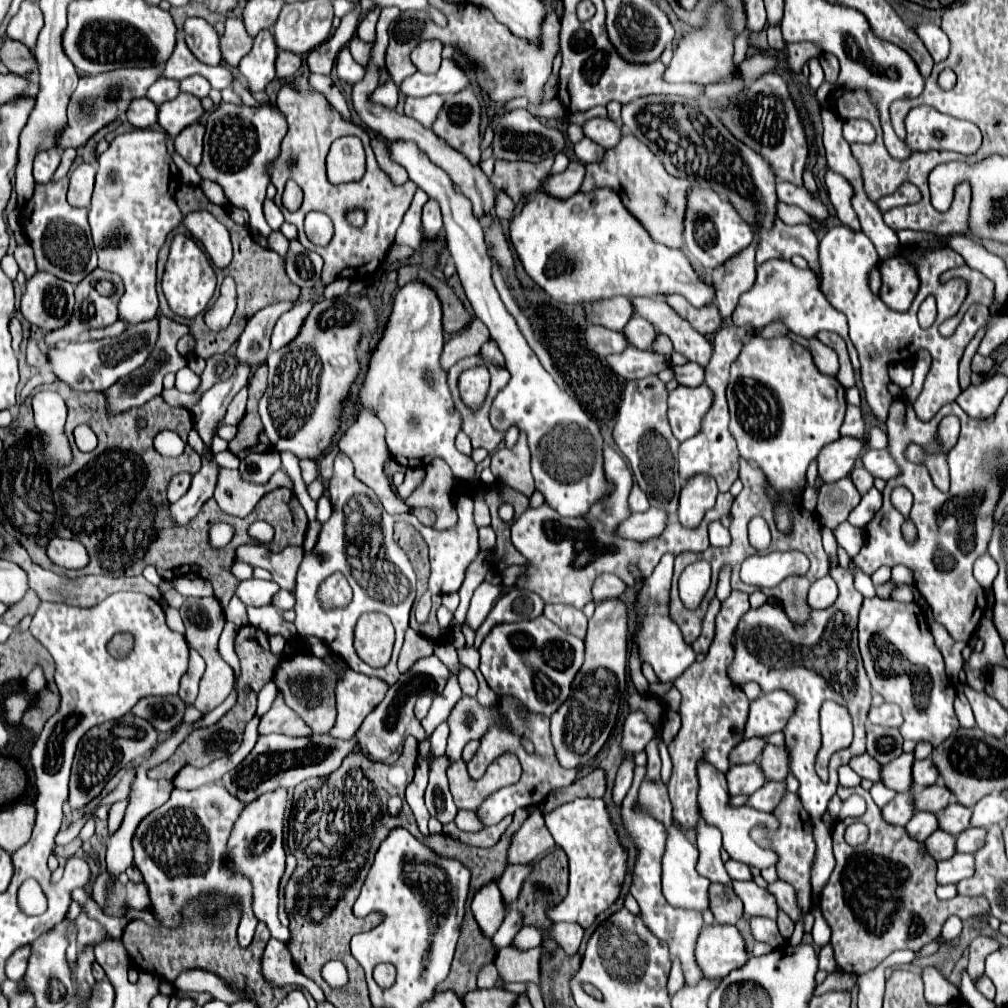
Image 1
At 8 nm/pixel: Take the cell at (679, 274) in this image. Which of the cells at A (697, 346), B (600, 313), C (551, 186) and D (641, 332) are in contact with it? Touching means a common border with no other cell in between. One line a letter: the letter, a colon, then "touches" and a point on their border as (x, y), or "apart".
A: touches (646, 296)
B: touches (605, 298)
C: touches (555, 197)
D: apart

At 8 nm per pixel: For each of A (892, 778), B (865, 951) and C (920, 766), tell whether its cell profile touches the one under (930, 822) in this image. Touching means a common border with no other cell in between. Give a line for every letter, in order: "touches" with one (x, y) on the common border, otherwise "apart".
A: apart
B: touches (912, 837)
C: apart

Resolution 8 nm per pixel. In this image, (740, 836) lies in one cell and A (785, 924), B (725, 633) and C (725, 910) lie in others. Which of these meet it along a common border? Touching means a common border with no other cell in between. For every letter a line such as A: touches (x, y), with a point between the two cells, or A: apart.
A: apart
B: touches (698, 780)
C: apart

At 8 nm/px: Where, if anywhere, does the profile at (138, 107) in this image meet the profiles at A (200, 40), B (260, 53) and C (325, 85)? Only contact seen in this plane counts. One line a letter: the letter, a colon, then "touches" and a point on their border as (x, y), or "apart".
A: apart
B: apart
C: apart

